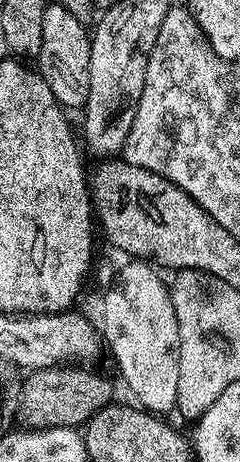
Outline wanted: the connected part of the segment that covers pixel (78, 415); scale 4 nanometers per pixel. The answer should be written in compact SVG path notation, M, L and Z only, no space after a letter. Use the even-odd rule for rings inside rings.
M62 365L28 372L19 383L16 422L21 422L22 428L34 431L48 427L77 429L88 423L95 412L114 398L112 385L104 383L99 372L89 370L93 369L85 365Z

